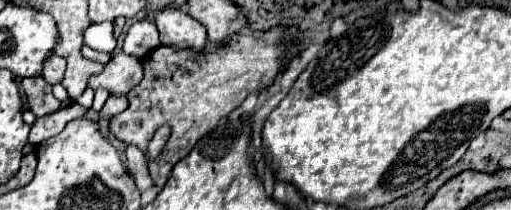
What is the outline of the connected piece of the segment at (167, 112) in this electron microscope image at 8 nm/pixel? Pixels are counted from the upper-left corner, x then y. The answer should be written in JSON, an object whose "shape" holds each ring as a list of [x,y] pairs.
{"shape":[[[272,27],[264,31],[262,37],[252,33],[232,35],[224,47],[216,47],[214,51],[176,51],[168,45],[160,45],[144,57],[144,79],[128,93],[130,107],[116,115],[110,127],[120,141],[136,145],[142,151],[146,151],[148,141],[160,125],[168,123],[172,127],[172,135],[160,157],[148,163],[150,177],[158,187],[164,187],[172,167],[184,159],[196,141],[212,131],[222,117],[240,107],[250,93],[272,85],[282,67],[282,49],[290,45],[282,35],[284,27]]]}

